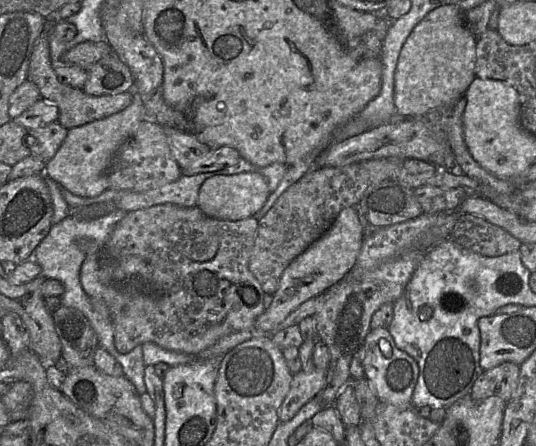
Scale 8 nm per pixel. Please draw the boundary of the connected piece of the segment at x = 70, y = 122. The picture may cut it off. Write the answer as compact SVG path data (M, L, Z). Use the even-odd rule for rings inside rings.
M52 16L46 19L47 26L38 38L31 55L28 80L37 85L43 100L58 107L59 117L57 122L69 130L74 127L85 125L92 121L109 117L126 109L132 102L131 91L116 95L91 96L86 94L83 89L78 89L62 84L58 80L55 74L55 67L51 60L49 50L50 31L53 30L53 26L58 22L58 20L56 20L56 16Z

